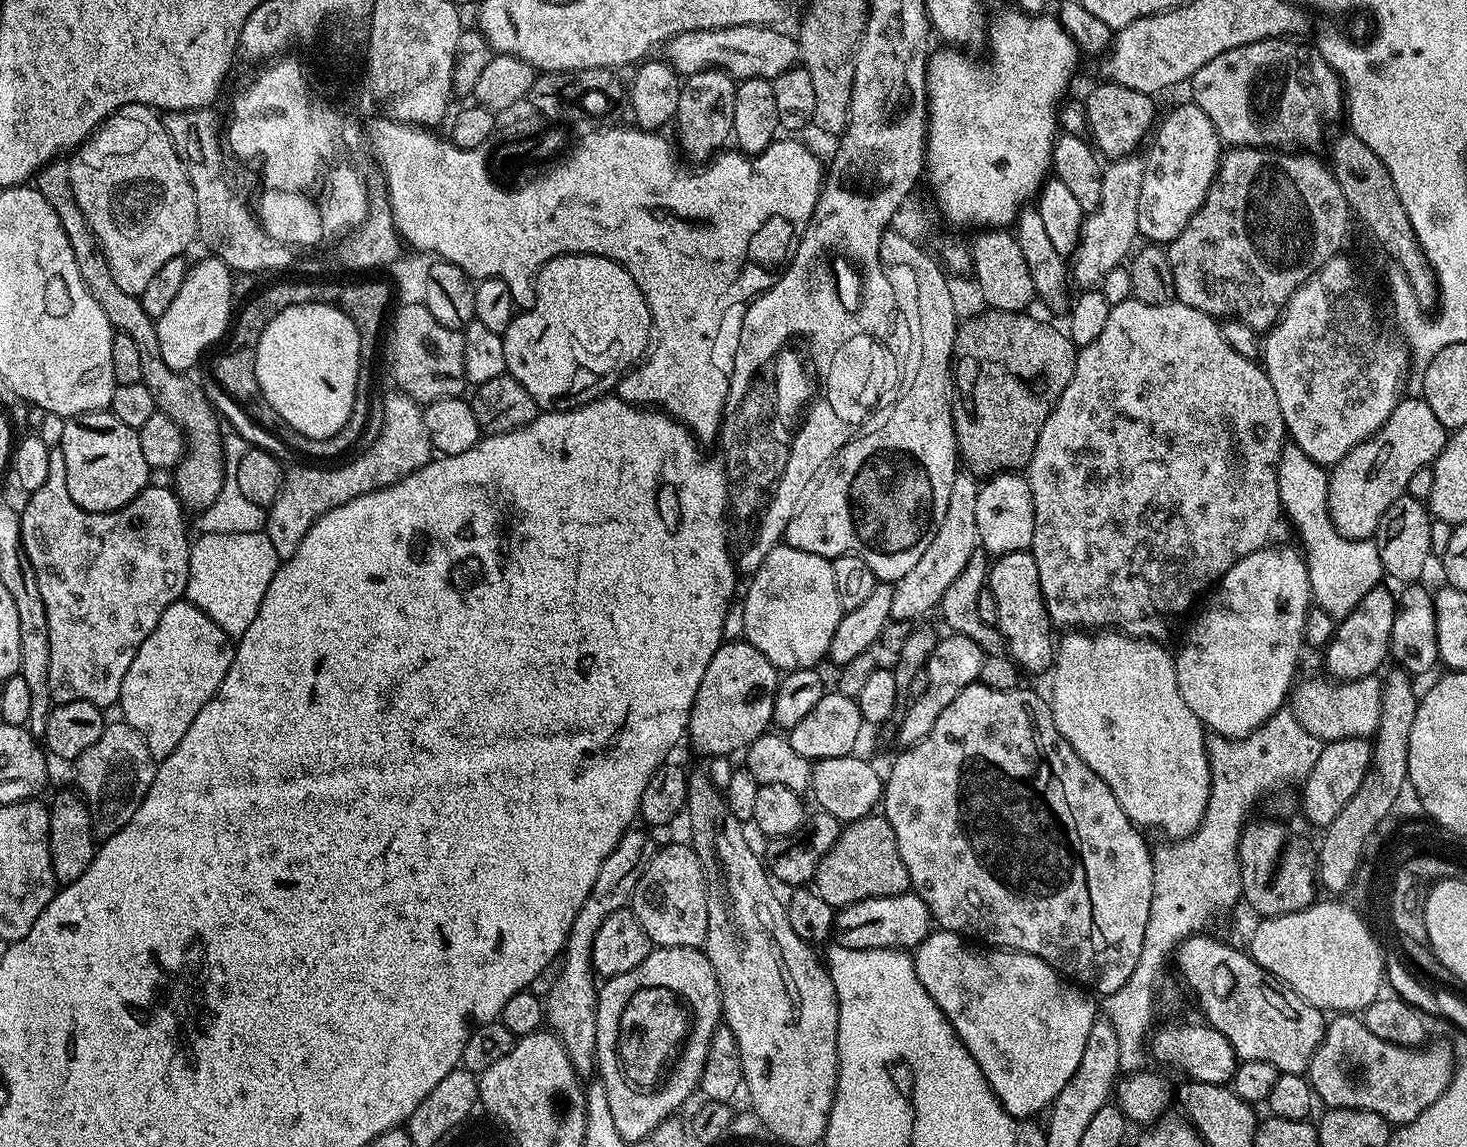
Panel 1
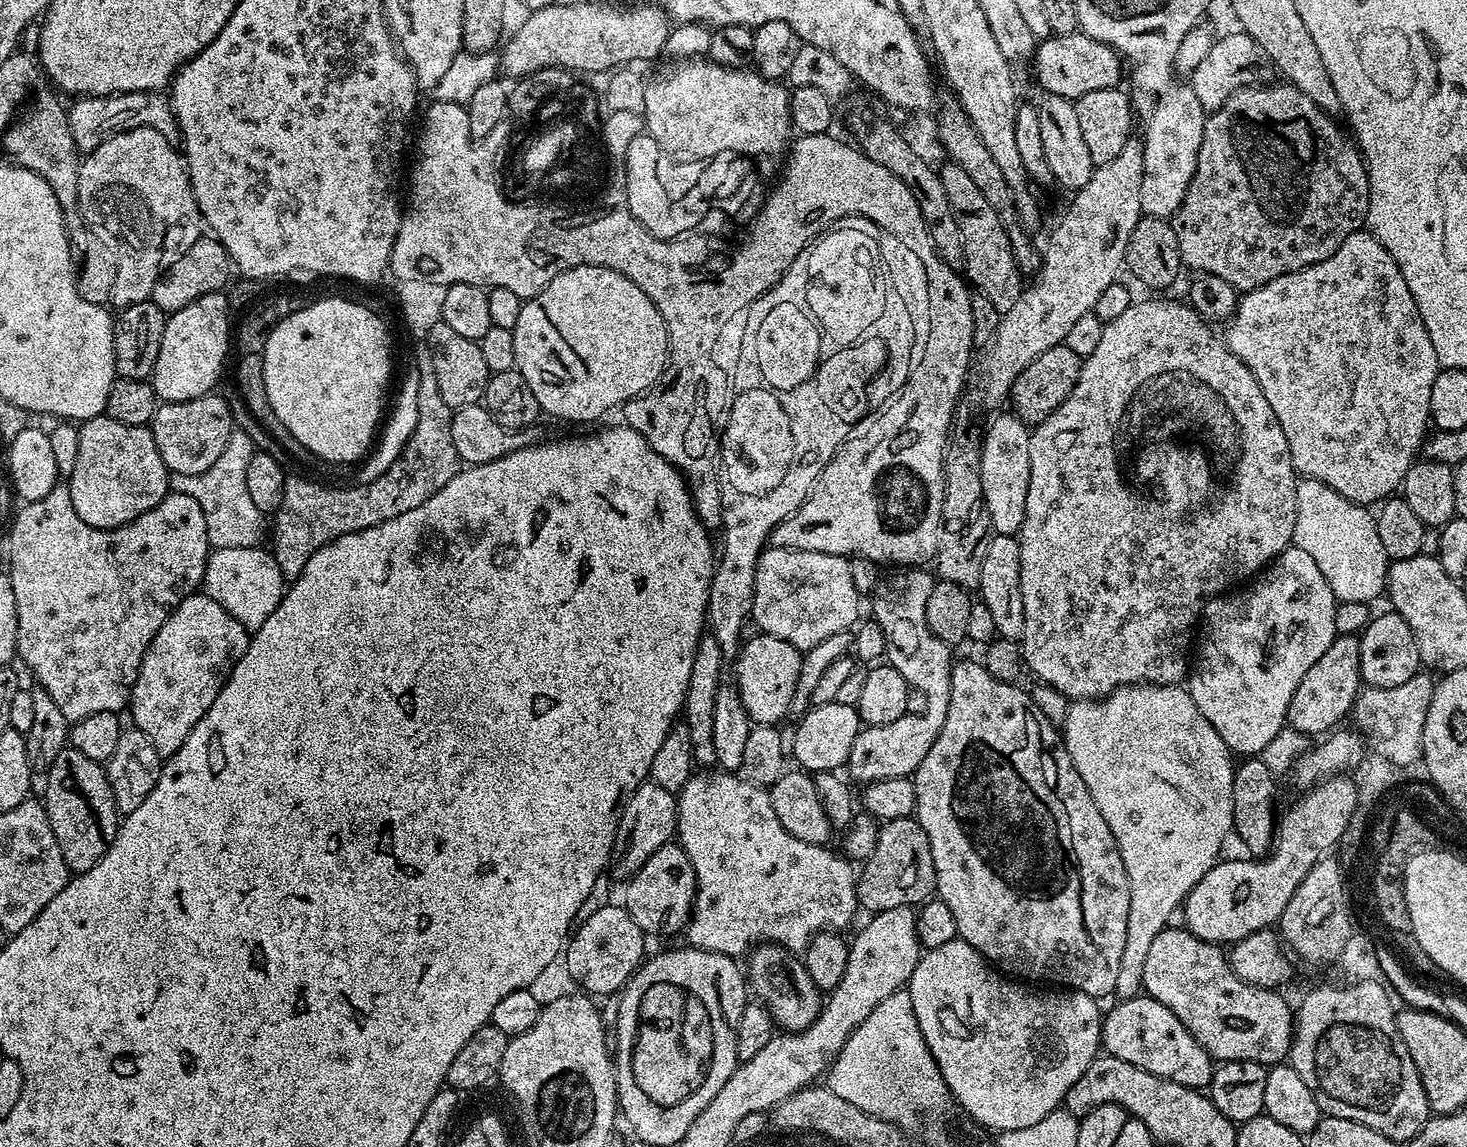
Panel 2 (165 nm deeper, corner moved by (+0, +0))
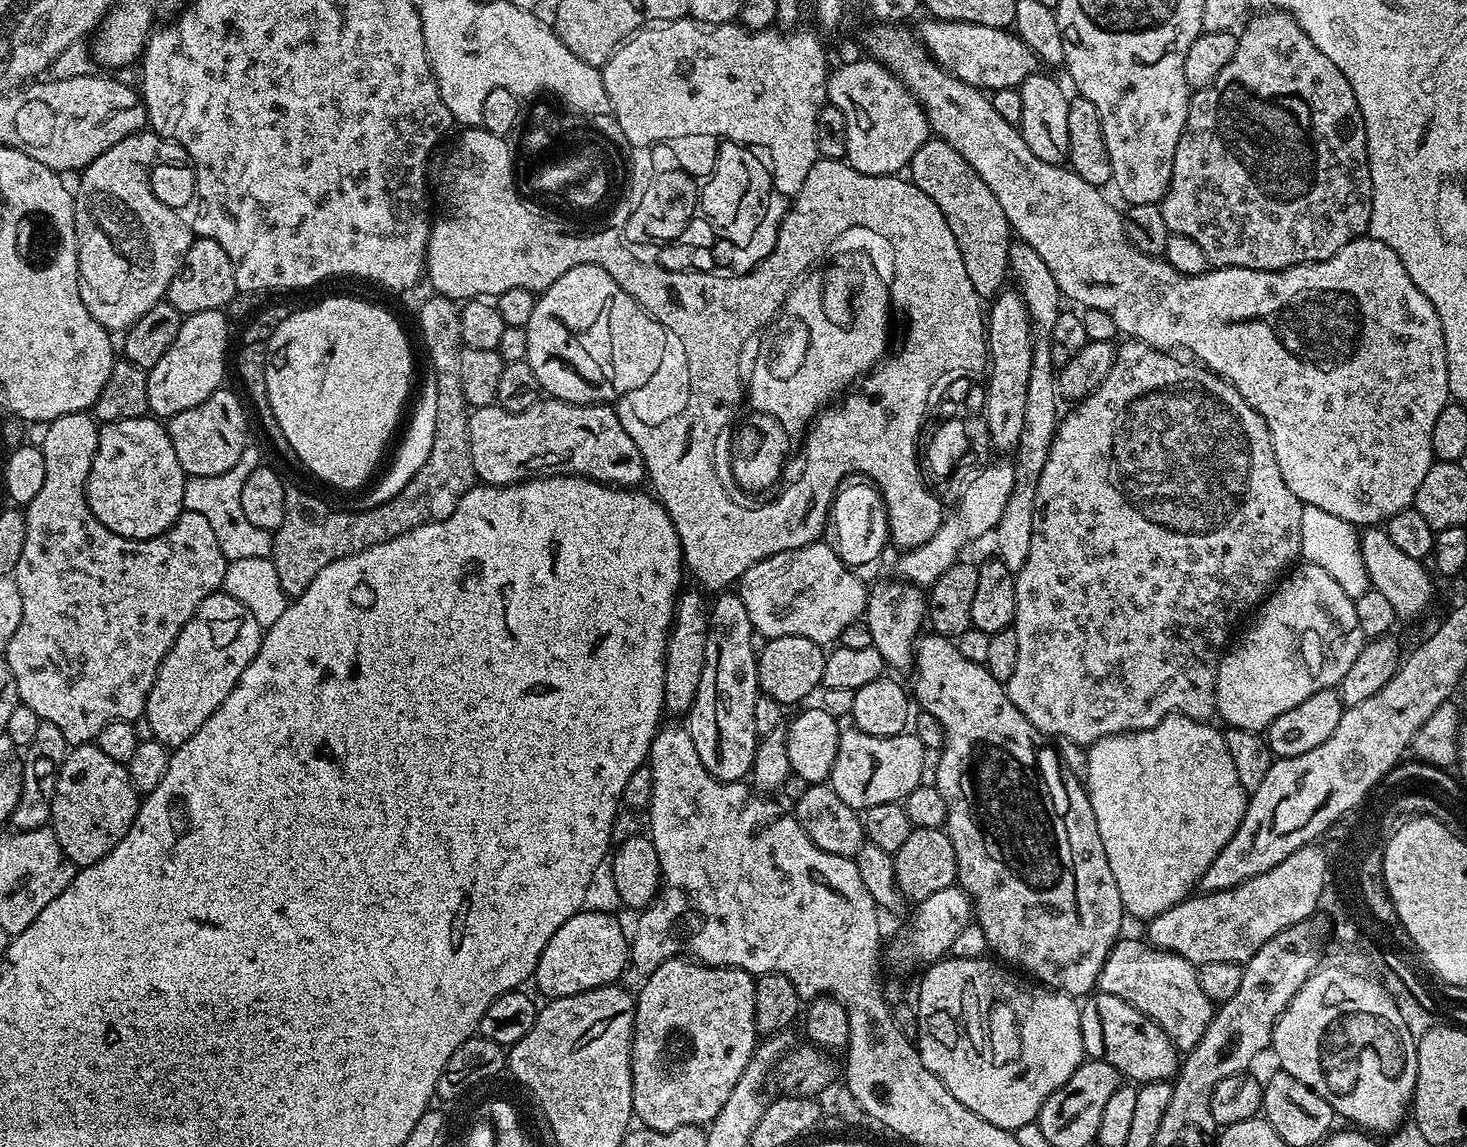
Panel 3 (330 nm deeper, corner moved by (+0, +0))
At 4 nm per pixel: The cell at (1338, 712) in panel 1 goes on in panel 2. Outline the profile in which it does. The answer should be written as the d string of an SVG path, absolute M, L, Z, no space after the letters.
M1419 672L1414 678L1396 687L1365 687L1353 704L1353 725L1362 733L1367 747L1397 764L1410 765L1412 759L1423 757L1422 730L1425 729L1426 712L1433 698L1435 679L1428 672Z

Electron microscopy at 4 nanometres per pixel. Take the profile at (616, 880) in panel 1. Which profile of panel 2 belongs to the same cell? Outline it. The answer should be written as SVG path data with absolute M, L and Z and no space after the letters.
M651 778L644 781L630 794L618 822L616 841L612 847L610 876L621 882L627 881L654 854L654 850L669 843L676 836L676 798L677 793L662 790Z

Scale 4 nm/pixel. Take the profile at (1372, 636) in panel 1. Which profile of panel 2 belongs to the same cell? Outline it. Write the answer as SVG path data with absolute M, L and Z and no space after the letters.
M1337 636L1330 650L1326 650L1326 654L1322 654L1322 658L1318 658L1318 662L1306 670L1302 682L1298 682L1298 690L1294 690L1294 698L1290 698L1287 727L1309 738L1323 737L1341 723L1339 720L1344 715L1347 717L1353 711L1353 704L1361 691L1359 639L1354 636Z

